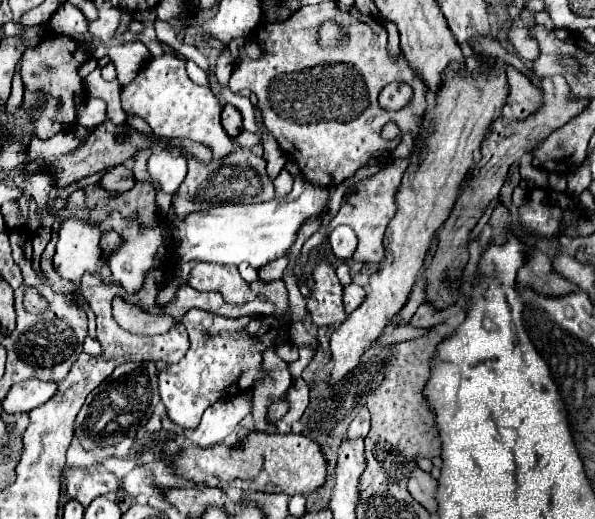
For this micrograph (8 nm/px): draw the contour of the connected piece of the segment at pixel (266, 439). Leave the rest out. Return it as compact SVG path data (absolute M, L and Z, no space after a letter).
M253 431L241 447L235 449L229 443L219 443L209 449L187 447L181 455L165 457L167 463L175 465L179 477L191 479L195 483L205 483L209 487L237 487L243 491L263 491L263 493L285 493L289 497L301 493L313 493L327 481L327 463L319 443L305 435L267 435Z

